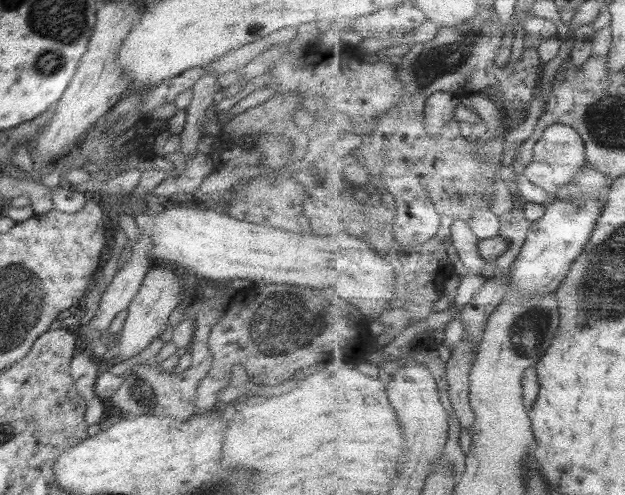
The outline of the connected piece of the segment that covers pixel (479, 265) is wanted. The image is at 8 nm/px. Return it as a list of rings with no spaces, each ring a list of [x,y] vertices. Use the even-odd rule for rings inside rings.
[[[457,221],[451,227],[451,237],[461,261],[469,269],[478,275],[479,271],[487,265],[487,261],[480,252],[480,241],[482,240],[467,221]]]

